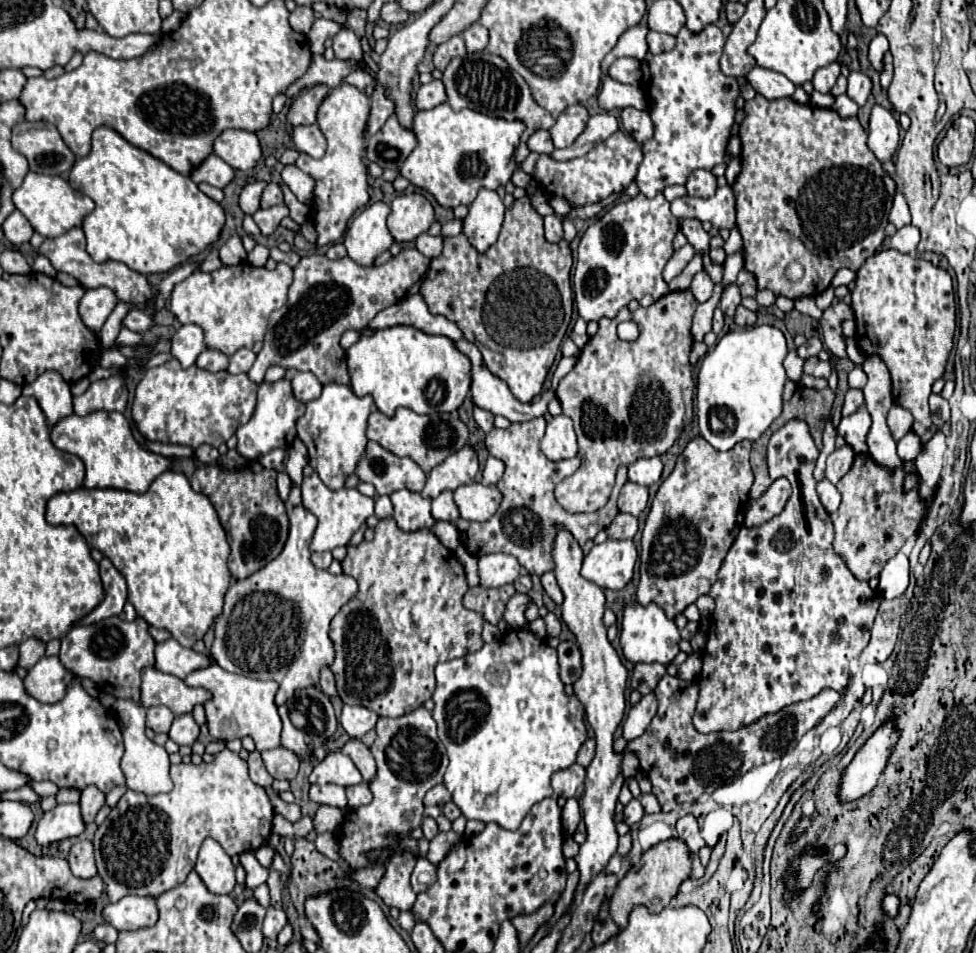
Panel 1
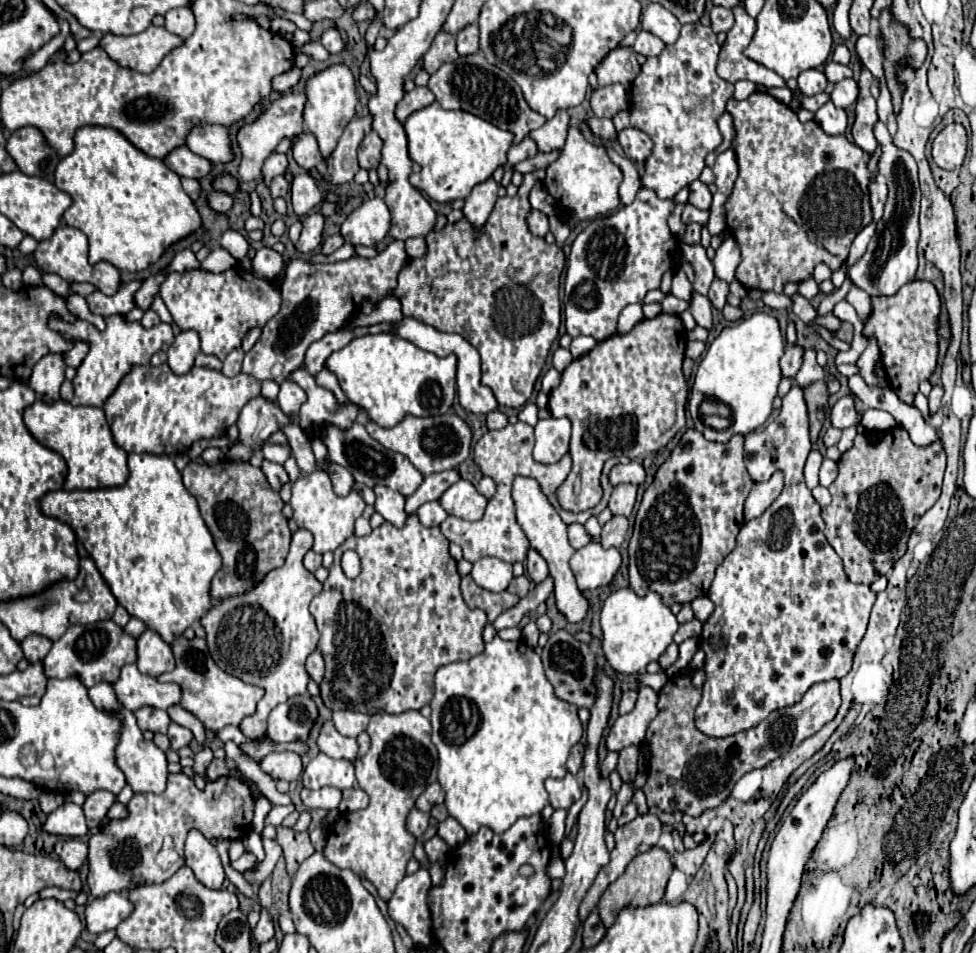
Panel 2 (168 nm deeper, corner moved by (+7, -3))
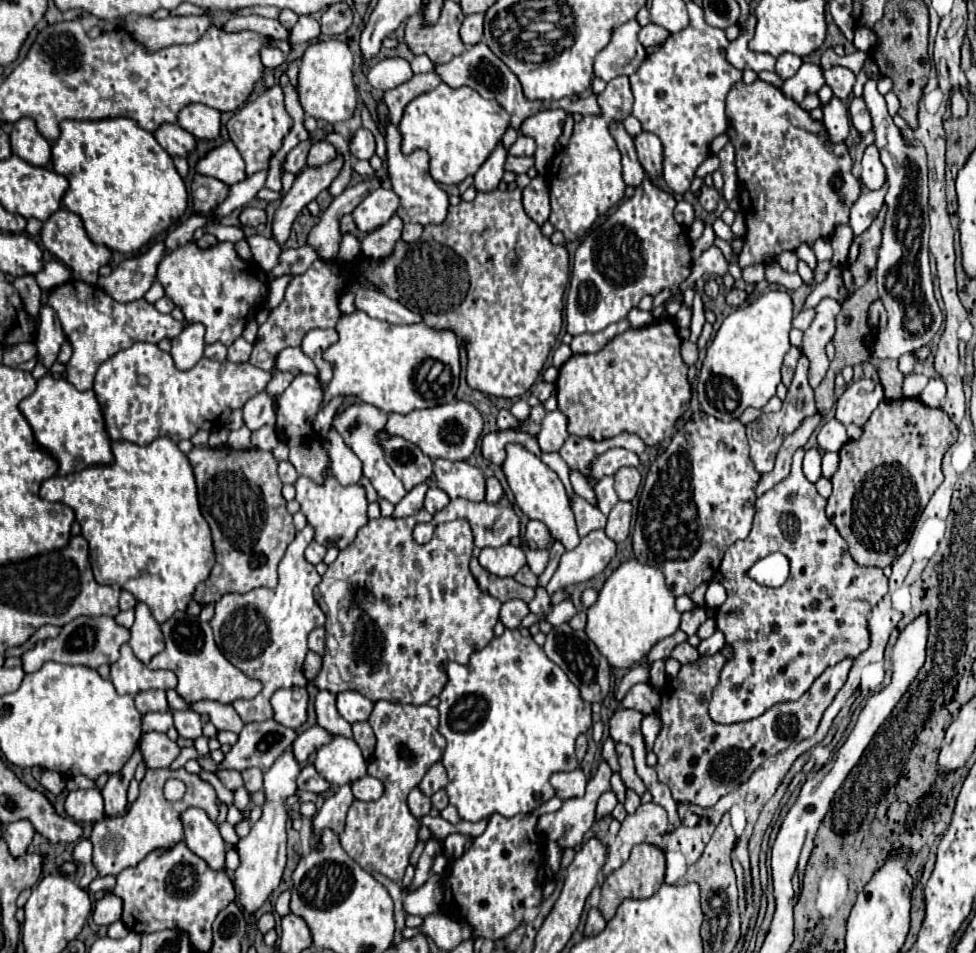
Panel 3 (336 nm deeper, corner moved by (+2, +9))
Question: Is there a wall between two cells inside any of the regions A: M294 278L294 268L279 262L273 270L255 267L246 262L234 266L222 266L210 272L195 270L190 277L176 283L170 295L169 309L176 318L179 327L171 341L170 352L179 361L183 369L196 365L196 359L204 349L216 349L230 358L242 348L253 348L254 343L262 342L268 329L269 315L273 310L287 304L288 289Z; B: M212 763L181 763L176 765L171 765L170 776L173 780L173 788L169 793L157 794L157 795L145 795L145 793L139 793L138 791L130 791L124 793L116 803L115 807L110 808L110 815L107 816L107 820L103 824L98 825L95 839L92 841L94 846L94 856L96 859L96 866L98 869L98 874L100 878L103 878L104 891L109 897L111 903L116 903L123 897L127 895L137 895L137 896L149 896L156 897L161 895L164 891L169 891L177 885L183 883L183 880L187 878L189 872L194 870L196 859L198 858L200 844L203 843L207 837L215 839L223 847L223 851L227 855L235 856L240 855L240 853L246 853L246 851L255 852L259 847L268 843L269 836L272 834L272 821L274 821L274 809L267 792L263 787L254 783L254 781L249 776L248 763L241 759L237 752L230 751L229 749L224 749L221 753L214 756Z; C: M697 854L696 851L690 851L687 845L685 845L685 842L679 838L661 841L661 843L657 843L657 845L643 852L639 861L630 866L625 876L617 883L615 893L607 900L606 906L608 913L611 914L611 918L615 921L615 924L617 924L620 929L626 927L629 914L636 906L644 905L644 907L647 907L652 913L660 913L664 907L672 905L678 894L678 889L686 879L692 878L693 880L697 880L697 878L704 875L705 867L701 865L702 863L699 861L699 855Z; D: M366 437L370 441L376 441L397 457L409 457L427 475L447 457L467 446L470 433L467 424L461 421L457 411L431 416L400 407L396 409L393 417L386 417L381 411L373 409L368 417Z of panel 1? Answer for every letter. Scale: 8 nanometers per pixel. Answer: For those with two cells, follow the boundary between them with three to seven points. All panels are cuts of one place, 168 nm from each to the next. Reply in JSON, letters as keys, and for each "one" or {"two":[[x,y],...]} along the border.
{"A":{"two":[[179,325],[182,323],[196,324],[203,332],[203,341],[206,347]]},"B":"one","C":{"two":[[689,849],[688,857],[690,859],[691,877]]},"D":"one"}

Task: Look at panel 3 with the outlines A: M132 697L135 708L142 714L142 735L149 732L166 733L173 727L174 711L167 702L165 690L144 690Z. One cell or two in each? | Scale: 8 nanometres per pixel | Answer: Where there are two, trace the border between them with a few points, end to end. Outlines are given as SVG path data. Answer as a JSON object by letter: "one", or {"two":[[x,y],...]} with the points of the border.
{"A":{"two":[[169,708],[164,711],[149,711],[142,715]]}}

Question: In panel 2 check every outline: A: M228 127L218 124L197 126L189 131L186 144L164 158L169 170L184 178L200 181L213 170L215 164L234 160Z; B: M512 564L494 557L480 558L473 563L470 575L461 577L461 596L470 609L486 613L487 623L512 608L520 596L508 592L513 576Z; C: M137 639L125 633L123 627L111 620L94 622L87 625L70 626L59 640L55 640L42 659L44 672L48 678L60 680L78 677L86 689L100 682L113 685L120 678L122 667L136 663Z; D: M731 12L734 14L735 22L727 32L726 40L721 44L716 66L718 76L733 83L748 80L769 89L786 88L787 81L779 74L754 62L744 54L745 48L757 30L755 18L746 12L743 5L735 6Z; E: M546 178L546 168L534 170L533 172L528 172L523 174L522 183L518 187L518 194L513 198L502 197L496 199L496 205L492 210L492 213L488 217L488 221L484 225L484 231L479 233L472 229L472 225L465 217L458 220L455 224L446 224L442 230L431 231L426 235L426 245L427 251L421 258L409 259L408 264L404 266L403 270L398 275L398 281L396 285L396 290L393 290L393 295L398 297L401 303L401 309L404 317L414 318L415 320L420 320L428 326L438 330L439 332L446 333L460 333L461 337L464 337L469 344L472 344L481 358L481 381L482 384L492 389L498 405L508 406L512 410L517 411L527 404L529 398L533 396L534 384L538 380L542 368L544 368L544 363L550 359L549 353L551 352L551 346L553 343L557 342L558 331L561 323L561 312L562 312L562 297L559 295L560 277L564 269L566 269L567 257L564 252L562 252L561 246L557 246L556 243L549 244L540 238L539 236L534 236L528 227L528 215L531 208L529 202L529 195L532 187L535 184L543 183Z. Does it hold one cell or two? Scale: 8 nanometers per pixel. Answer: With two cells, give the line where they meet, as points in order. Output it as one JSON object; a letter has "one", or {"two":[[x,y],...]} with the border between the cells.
{"A":{"two":[[185,144],[194,153],[205,157],[212,165]]},"B":{"two":[[469,575],[478,585],[485,589],[491,591],[506,590]]},"C":"one","D":"one","E":"one"}

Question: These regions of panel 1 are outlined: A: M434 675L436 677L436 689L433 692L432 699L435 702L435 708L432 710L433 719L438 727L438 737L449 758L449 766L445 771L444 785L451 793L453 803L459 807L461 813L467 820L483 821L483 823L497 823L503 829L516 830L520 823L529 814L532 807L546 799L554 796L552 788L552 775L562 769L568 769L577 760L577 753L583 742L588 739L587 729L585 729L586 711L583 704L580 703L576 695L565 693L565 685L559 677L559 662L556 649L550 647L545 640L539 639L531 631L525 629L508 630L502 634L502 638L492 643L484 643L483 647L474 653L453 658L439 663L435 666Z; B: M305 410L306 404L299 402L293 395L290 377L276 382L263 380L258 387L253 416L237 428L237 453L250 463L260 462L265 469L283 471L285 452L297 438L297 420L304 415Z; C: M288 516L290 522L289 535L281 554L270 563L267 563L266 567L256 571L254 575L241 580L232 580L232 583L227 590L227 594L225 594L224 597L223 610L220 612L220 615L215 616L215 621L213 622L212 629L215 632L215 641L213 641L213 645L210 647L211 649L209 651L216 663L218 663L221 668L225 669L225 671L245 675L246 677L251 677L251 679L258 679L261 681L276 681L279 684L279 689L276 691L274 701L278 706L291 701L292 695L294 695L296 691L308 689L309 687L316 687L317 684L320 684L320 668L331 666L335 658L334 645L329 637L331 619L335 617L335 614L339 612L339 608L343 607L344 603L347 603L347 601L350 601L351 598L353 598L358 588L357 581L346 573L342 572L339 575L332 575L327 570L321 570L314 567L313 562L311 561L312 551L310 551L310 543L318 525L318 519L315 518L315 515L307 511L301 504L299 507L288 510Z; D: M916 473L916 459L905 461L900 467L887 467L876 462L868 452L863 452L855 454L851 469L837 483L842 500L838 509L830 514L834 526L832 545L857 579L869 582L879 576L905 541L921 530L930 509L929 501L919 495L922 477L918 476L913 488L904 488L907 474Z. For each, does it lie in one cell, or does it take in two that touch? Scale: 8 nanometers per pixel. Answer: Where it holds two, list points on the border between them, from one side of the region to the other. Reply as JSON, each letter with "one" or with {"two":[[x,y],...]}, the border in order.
{"A":"one","B":{"two":[[286,450],[277,447],[256,460]]},"C":"one","D":"one"}

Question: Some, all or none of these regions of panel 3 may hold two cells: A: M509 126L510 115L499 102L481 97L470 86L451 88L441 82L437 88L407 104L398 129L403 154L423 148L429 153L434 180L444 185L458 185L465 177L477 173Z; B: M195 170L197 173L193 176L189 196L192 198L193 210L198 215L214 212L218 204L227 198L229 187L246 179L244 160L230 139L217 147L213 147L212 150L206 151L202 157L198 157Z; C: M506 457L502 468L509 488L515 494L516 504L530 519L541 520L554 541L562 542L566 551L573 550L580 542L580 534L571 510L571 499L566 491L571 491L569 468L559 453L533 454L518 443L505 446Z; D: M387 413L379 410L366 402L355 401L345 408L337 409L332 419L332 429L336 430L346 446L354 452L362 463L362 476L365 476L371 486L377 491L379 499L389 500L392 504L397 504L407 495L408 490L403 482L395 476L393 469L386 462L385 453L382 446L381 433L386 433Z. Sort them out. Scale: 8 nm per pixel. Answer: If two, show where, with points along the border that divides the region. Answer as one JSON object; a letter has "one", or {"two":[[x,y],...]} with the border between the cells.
{"A":"one","B":{"two":[[197,173],[216,177],[228,187]]},"C":{"two":[[540,456],[556,474],[566,490]]},"D":"one"}

